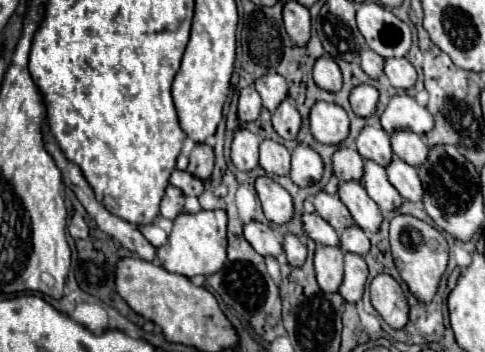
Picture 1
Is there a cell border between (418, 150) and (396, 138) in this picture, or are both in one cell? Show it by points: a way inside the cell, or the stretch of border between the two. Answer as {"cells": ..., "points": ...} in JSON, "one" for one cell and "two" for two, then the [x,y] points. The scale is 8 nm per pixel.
{"cells":"one","points":[[409,141]]}

